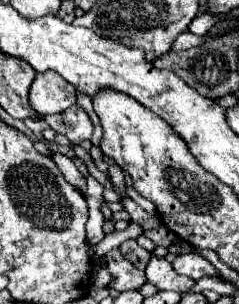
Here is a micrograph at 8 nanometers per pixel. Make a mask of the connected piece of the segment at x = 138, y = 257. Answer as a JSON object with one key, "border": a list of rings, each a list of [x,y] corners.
{"border":[[[126,240],[122,246],[120,246],[120,252],[126,260],[130,260],[136,268],[144,270],[152,258],[152,254],[148,250],[144,250],[142,246],[138,246],[136,240]]]}

